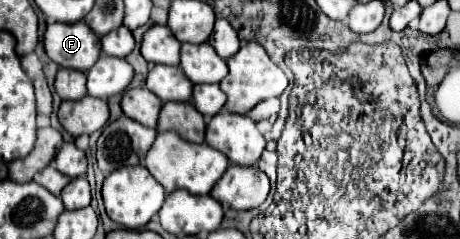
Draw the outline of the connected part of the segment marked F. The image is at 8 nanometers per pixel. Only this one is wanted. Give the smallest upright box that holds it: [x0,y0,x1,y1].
[43,21,101,71]

